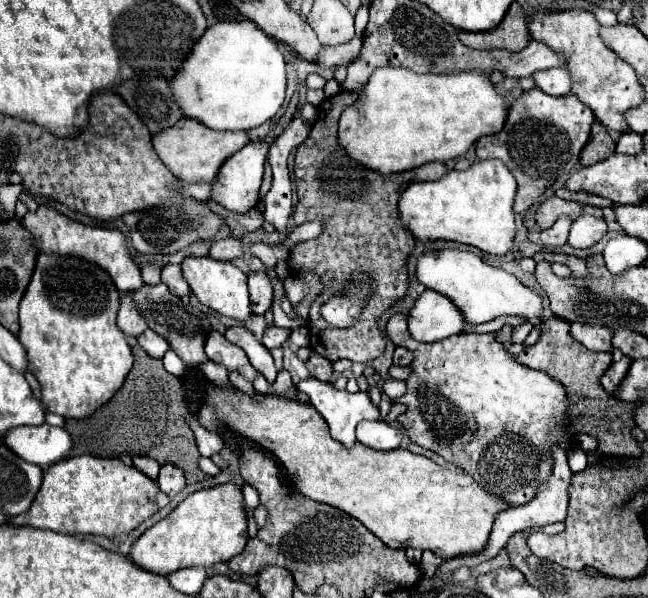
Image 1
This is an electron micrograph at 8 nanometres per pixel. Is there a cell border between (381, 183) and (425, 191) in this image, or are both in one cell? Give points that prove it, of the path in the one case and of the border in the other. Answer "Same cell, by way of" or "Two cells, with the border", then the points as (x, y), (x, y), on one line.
Two cells, with the border (416, 240), (410, 229), (404, 226), (403, 220), (400, 218), (398, 202), (402, 194), (412, 184), (440, 180), (444, 174), (449, 172)

